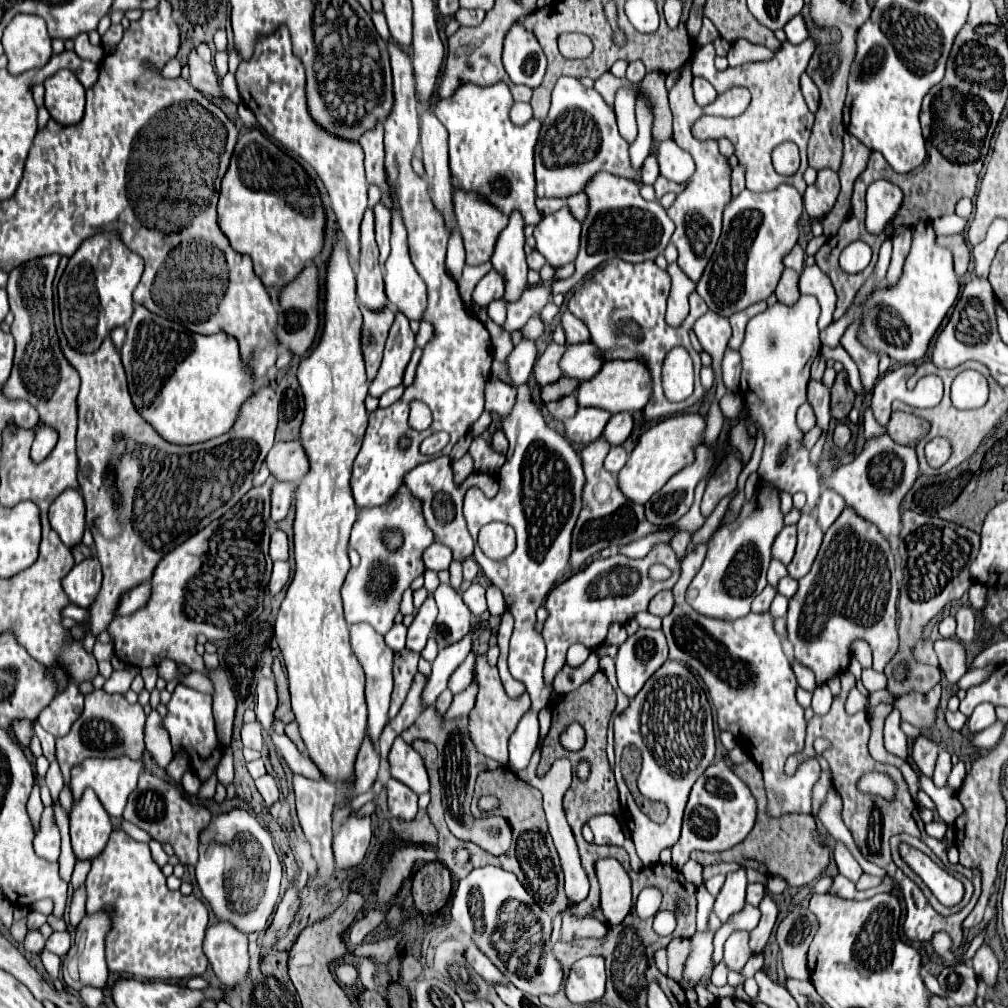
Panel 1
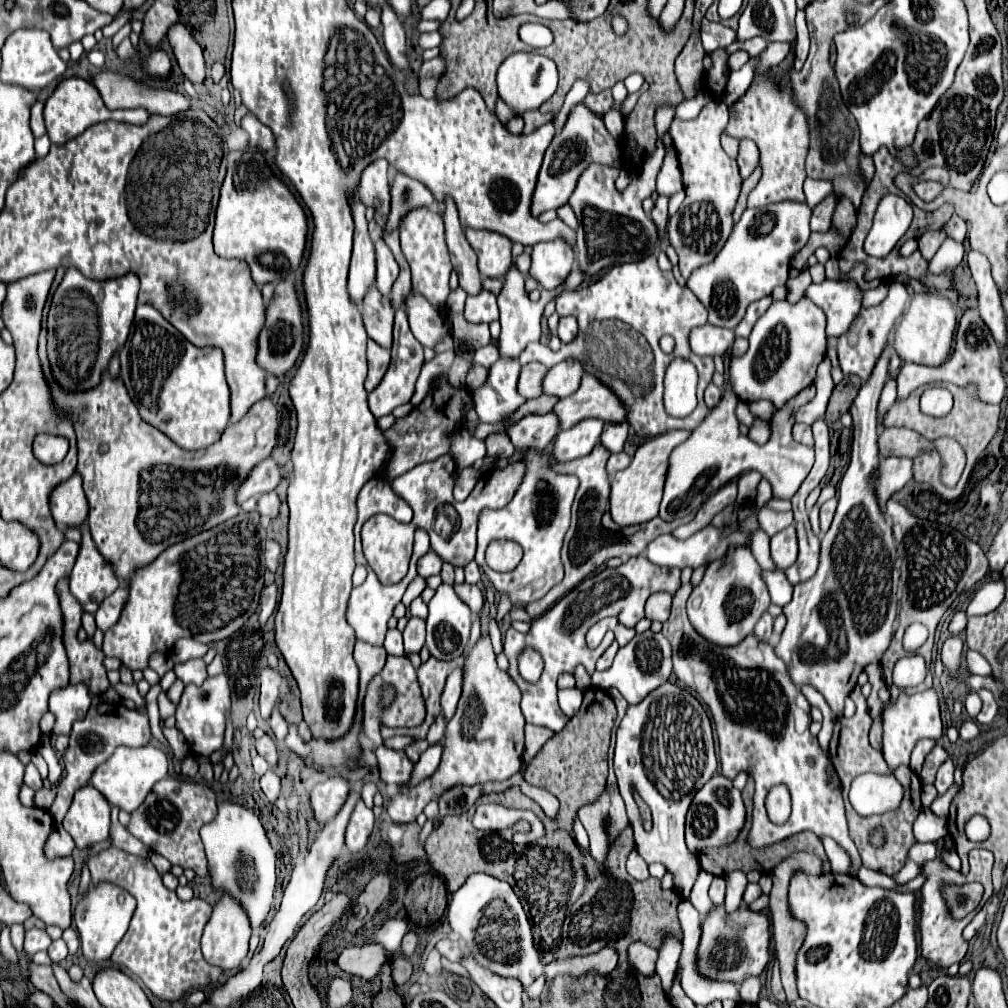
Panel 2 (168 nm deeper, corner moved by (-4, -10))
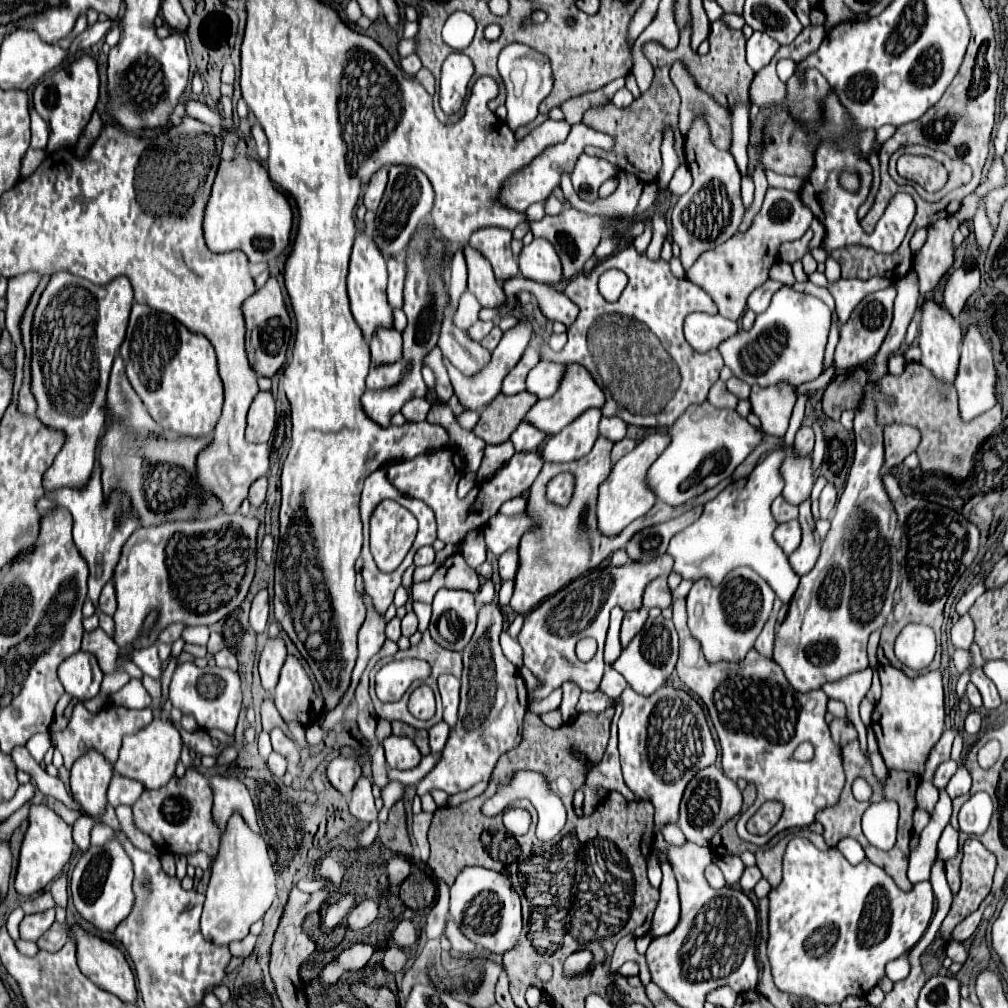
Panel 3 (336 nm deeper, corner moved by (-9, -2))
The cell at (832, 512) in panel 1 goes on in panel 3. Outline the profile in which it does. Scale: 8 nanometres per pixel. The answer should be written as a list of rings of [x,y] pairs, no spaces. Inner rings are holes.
[[[826,484],[824,490],[822,490],[822,494],[820,494],[820,516],[828,518],[832,514],[832,510],[834,510],[836,502],[838,502],[836,488],[832,484]]]

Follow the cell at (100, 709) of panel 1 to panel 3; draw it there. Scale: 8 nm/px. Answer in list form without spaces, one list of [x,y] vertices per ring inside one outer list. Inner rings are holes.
[[[78,702],[74,706],[74,710],[72,710],[72,718],[70,718],[68,728],[64,732],[56,732],[54,734],[54,742],[56,742],[56,748],[60,750],[60,754],[64,756],[64,766],[68,770],[76,762],[76,758],[80,758],[90,748],[94,748],[100,754],[104,754],[110,762],[116,762],[122,738],[126,734],[134,734],[134,732],[146,728],[150,724],[150,720],[152,720],[152,710],[150,708],[130,710],[130,708],[122,708],[122,706],[108,706],[108,708],[102,708],[100,712],[92,714],[92,712],[88,712],[84,708],[82,702]]]

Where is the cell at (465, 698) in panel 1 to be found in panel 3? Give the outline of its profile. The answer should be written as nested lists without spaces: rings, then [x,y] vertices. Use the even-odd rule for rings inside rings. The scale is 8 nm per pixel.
[[[390,782],[390,784],[382,790],[384,812],[388,812],[388,808],[390,808],[396,800],[400,800],[400,798],[402,798],[402,794],[404,794],[404,784],[400,784],[400,782]]]

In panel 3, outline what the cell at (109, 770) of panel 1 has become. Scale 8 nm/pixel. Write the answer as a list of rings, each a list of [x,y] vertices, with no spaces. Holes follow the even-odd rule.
[[[154,718],[150,722],[150,726],[142,728],[140,732],[136,732],[132,736],[124,736],[120,758],[114,764],[114,770],[122,776],[142,782],[146,786],[146,790],[162,788],[174,776],[176,762],[180,760],[180,752],[182,752],[182,738],[180,738],[178,728],[170,720]]]

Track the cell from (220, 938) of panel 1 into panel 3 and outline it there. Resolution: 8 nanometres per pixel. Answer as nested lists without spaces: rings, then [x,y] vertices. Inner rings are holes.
[[[232,814],[232,818],[226,824],[226,830],[220,838],[220,850],[212,862],[212,876],[208,882],[206,890],[206,902],[204,902],[204,912],[200,920],[202,936],[206,940],[212,940],[214,944],[224,944],[228,946],[234,940],[242,940],[250,926],[264,916],[264,912],[270,908],[270,904],[276,898],[276,880],[274,880],[274,868],[268,856],[268,846],[260,834],[250,830],[240,814]]]

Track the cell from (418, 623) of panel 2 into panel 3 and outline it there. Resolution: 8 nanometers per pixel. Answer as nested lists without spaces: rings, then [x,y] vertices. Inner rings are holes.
[[[410,610],[410,612],[402,618],[402,636],[410,638],[410,636],[416,632],[416,628],[418,628],[418,618],[416,618],[416,614]]]

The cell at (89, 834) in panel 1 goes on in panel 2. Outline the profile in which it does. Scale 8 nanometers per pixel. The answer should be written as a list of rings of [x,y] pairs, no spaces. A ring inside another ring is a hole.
[[[83,786],[75,792],[73,804],[63,820],[65,830],[73,836],[79,850],[87,850],[109,836],[111,806],[105,796],[93,786]]]

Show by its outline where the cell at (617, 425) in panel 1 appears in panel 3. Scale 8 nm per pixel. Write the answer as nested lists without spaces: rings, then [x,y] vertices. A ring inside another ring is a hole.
[[[602,418],[600,420],[600,434],[612,442],[618,442],[626,436],[626,424],[620,418]]]

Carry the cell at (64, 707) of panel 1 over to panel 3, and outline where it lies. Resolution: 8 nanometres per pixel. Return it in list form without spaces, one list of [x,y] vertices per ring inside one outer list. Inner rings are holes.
[[[80,650],[74,656],[62,660],[62,664],[58,666],[58,676],[66,692],[84,702],[98,694],[104,674],[94,654],[86,654]]]

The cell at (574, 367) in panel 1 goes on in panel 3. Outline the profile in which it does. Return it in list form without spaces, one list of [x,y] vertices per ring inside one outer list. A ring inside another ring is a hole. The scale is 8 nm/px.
[[[540,360],[528,374],[526,378],[526,392],[538,396],[538,400],[542,398],[550,398],[562,380],[562,364],[554,364],[548,360]]]

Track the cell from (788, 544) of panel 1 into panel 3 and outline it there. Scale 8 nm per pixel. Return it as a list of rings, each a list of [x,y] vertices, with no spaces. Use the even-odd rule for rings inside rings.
[[[790,520],[786,524],[778,524],[774,530],[774,540],[784,550],[784,554],[792,554],[800,546],[800,524],[798,520]]]

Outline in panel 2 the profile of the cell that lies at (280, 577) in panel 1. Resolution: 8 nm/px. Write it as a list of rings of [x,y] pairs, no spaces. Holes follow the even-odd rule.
[[[269,584],[267,588],[263,588],[263,594],[261,594],[261,604],[259,604],[259,622],[261,622],[261,624],[265,624],[265,622],[267,622],[267,618],[275,612],[277,598],[279,598],[277,584]]]

